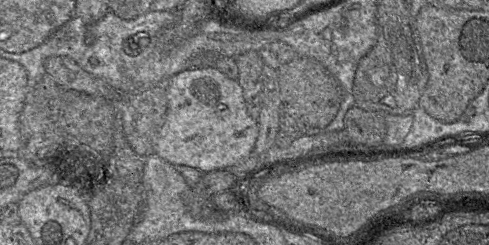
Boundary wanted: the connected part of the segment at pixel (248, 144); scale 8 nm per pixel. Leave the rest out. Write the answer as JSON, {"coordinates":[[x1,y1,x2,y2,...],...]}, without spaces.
{"coordinates":[[199,67,179,72,164,85,168,109,166,120,153,146,153,153,173,166,184,165,207,173,232,167,253,151,259,134,258,121,249,115,237,80,228,78,215,67]]}

